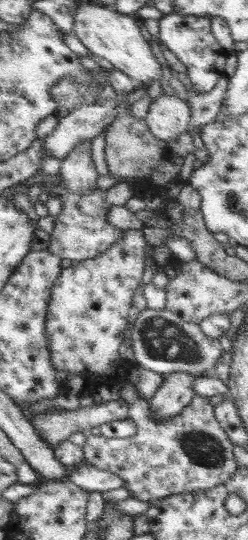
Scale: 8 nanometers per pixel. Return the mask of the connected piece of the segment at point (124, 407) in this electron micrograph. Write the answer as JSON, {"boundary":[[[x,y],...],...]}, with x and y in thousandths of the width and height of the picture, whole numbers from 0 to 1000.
{"boundary":[[[484,735],[476,743],[435,743],[371,754],[323,754],[315,761],[274,761],[274,765],[121,769],[129,783],[210,820],[210,828],[266,817],[282,802],[306,802],[323,794],[363,794],[363,787],[411,791],[419,783],[508,780],[524,772],[532,772],[524,743],[500,735]]]}

